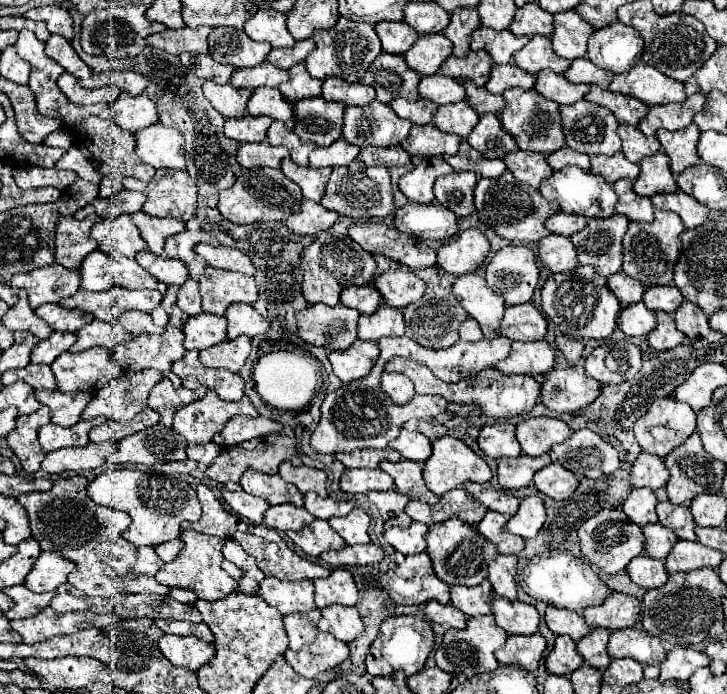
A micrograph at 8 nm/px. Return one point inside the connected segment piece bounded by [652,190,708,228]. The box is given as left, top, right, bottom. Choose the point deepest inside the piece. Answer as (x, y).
(693, 214)

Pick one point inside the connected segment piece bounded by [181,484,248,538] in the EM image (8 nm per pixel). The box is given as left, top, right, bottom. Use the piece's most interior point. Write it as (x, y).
(216, 520)

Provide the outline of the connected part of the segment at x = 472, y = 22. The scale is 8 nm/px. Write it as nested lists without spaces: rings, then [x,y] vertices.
[[[460,8],[450,16],[450,24],[442,32],[454,44],[454,56],[466,56],[470,52],[470,34],[480,26],[476,8]]]

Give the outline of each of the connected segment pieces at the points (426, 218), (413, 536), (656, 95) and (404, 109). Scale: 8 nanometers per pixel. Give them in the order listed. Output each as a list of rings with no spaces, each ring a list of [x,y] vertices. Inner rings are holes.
[[[408,202],[406,206],[396,210],[394,226],[400,232],[414,234],[418,238],[448,240],[458,232],[458,218],[438,202],[430,204]]]
[[[412,522],[408,528],[388,528],[384,538],[402,554],[420,554],[426,550],[426,532],[428,526],[420,522]]]
[[[638,62],[626,74],[616,74],[610,84],[610,90],[640,98],[648,106],[686,100],[682,82],[666,78],[662,72],[658,72],[656,68],[642,64],[642,62]]]
[[[398,98],[394,102],[390,102],[390,108],[400,116],[400,118],[406,118],[410,120],[412,124],[430,124],[432,122],[432,116],[434,112],[438,110],[438,104],[430,102],[430,100],[424,100],[424,98],[418,98],[416,102],[408,102],[404,98]]]

